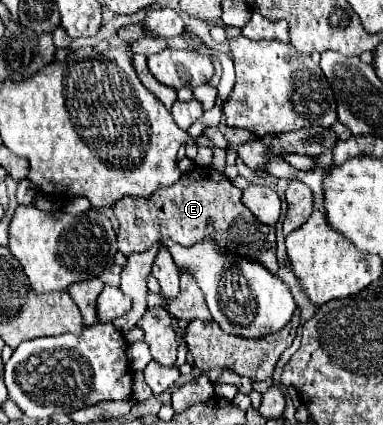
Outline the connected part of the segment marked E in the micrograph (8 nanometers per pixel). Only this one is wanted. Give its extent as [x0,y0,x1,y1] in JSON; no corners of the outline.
[114,167,278,273]

